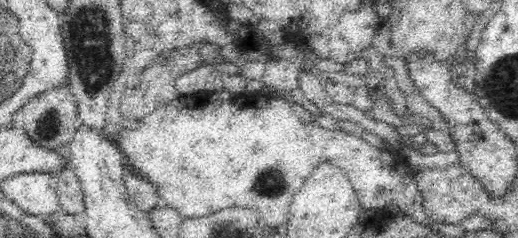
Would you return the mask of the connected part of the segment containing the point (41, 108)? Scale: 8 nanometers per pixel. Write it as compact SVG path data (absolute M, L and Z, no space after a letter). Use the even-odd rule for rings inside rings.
M69 85L41 92L35 98L27 100L21 109L24 114L25 132L27 137L35 142L35 145L57 150L57 148L67 145L73 140L79 124L78 105Z

